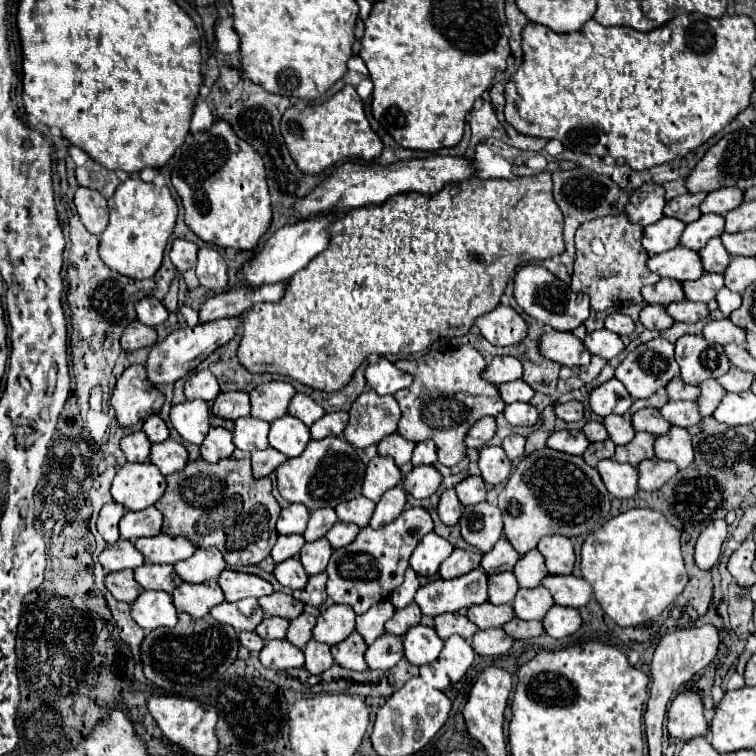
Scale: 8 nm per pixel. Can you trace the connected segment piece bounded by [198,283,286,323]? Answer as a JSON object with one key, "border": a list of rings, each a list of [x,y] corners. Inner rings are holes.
{"border":[[[286,283],[280,285],[264,285],[264,287],[234,287],[226,293],[218,293],[210,299],[206,299],[200,309],[200,323],[208,323],[214,319],[222,319],[222,317],[238,317],[242,313],[246,313],[254,303],[274,303],[278,299],[282,299],[282,291],[284,291]]]}

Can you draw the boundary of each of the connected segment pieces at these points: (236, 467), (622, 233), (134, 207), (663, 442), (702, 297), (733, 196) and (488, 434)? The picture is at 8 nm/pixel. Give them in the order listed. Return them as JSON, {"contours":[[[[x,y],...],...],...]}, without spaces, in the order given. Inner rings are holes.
{"contours":[[[[204,459],[190,461],[184,465],[182,471],[172,473],[166,477],[166,493],[154,505],[162,515],[162,533],[166,535],[182,535],[192,541],[194,547],[218,547],[226,559],[226,565],[258,565],[262,559],[270,555],[270,547],[274,545],[278,531],[276,519],[280,515],[280,505],[272,495],[272,481],[270,477],[254,479],[252,465],[248,459],[222,459],[218,463],[206,463]]],[[[608,215],[594,221],[584,223],[576,231],[576,261],[570,287],[576,293],[586,293],[590,297],[590,305],[596,311],[606,311],[616,301],[632,301],[642,303],[640,289],[644,285],[652,285],[660,281],[660,275],[646,269],[648,253],[642,243],[642,227],[634,225],[626,219],[626,215]]],[[[128,177],[116,189],[116,193],[108,199],[110,223],[106,231],[100,235],[100,257],[102,261],[132,279],[148,279],[152,277],[164,257],[164,249],[170,233],[176,223],[176,201],[170,195],[170,189],[158,187],[154,183],[146,183],[140,177]]],[[[670,427],[666,435],[656,437],[654,455],[658,459],[666,459],[678,465],[678,469],[686,469],[694,457],[690,433],[682,427]]],[[[704,273],[696,281],[684,281],[682,283],[686,299],[700,301],[700,303],[712,301],[722,287],[724,287],[724,277],[718,273]]],[[[722,187],[706,195],[706,199],[700,205],[702,213],[716,213],[716,215],[726,215],[734,207],[742,203],[742,191],[734,187]]],[[[482,417],[470,427],[470,433],[466,433],[466,445],[480,449],[488,439],[494,437],[494,433],[496,433],[494,417]]]]}

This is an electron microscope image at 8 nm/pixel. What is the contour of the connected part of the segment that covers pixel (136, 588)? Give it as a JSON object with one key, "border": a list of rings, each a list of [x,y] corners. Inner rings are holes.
{"border":[[[122,569],[122,571],[110,573],[106,577],[104,585],[114,595],[114,599],[124,601],[124,603],[132,603],[142,593],[142,587],[134,581],[132,569]]]}

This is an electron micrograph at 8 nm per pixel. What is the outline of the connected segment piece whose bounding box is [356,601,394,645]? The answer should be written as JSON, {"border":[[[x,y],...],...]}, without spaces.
{"border":[[[380,601],[378,605],[372,605],[364,615],[356,617],[356,631],[370,645],[384,633],[384,623],[392,615],[394,615],[394,605],[390,601]]]}

